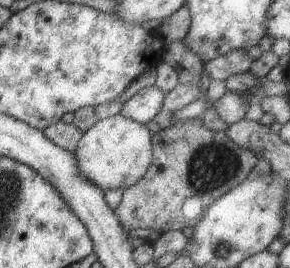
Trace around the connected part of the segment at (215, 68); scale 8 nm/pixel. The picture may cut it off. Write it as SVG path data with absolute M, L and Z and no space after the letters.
M244 49L233 50L204 64L210 79L228 80L231 76L247 73L255 60Z

